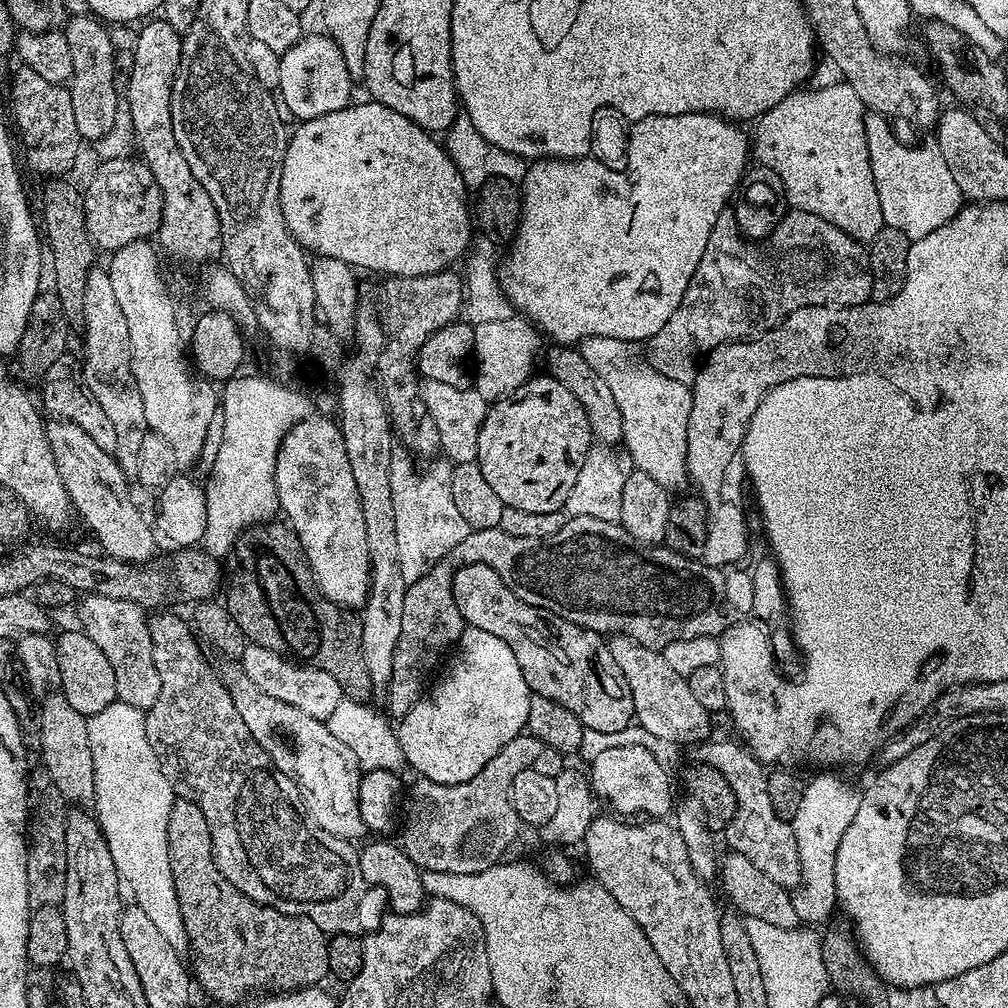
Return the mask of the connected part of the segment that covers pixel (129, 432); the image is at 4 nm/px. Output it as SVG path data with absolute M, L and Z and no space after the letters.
M93 266L86 278L86 294L82 298L82 310L84 311L84 354L82 353L82 373L87 377L87 385L94 402L102 406L106 418L114 426L114 455L118 466L124 471L125 476L135 478L138 474L138 453L142 446L142 438L146 438L148 423L146 422L146 410L142 407L142 394L138 394L138 382L134 382L134 370L130 362L130 330L126 326L126 318L122 309L118 306L118 298L114 295L114 289L103 267Z

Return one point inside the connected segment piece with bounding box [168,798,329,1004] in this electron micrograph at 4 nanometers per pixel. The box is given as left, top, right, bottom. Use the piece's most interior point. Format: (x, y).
(240, 946)

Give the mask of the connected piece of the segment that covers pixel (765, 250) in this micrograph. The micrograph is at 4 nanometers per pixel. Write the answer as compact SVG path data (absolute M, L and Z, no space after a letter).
M726 210L718 214L718 222L714 222L714 230L710 230L710 242L706 242L702 262L698 262L698 270L694 270L694 278L690 278L690 286L686 286L686 294L682 294L682 302L678 302L678 310L674 310L674 314L670 314L670 322L666 322L666 326L662 326L662 330L658 330L658 334L654 334L651 340L647 341L646 355L650 366L654 366L658 374L666 374L666 378L674 378L674 382L691 385L696 378L698 361L713 348L731 344L733 340L750 340L768 332L776 327L781 315L790 315L794 310L799 310L800 304L806 305L807 308L826 308L827 301L835 301L841 306L843 303L850 305L853 301L863 300L869 286L867 265L864 262L868 255L864 244L859 247L852 244L850 240L845 239L845 232L841 228L826 222L826 218L818 218L818 214L789 210L778 222L776 229L759 242L749 242L744 239L736 225L735 215L731 211Z

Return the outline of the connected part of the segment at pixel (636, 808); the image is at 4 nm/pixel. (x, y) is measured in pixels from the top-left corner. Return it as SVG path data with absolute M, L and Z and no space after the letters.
M614 746L610 750L602 750L598 758L590 761L590 783L593 793L599 799L604 799L612 809L625 817L632 818L635 812L645 812L648 818L664 818L673 811L674 799L672 800L672 784L668 781L668 772L660 765L659 755L656 752L646 750L646 746Z

